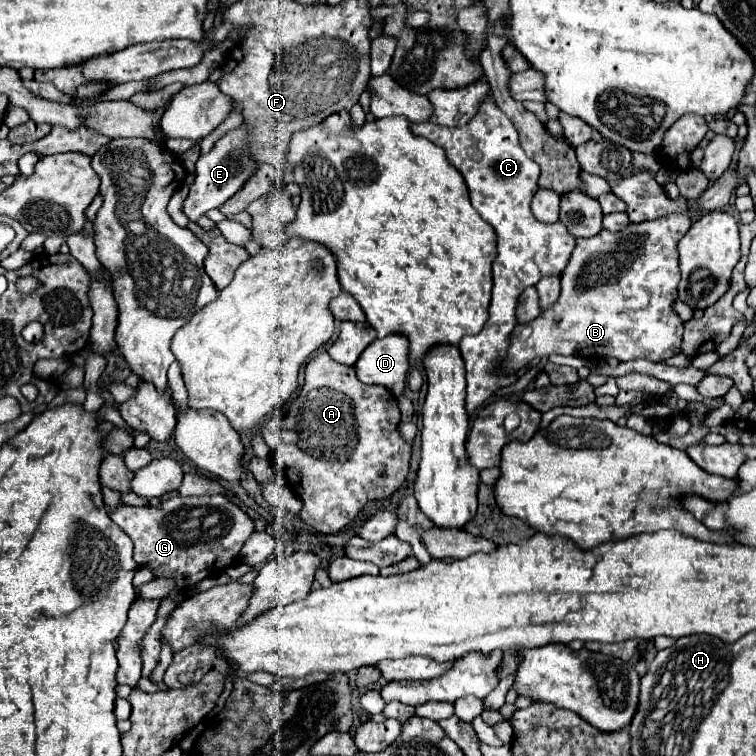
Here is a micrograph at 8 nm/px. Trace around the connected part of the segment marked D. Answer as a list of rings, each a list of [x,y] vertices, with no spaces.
[[[396,333],[386,335],[384,339],[374,339],[372,347],[360,355],[354,367],[362,383],[384,385],[400,397],[406,389],[406,377],[410,373],[408,339]]]

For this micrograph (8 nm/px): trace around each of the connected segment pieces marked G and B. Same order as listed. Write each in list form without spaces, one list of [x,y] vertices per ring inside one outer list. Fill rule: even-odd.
[[[224,495],[172,497],[158,507],[130,507],[126,503],[110,511],[110,519],[132,539],[134,559],[152,569],[156,577],[190,579],[192,585],[224,573],[238,563],[244,541],[254,533],[254,521]]]
[[[688,213],[684,215],[666,215],[660,217],[656,221],[644,221],[644,223],[630,223],[624,231],[620,233],[608,233],[606,229],[602,229],[598,235],[590,237],[590,239],[578,239],[576,241],[576,249],[572,251],[572,259],[568,263],[568,267],[564,269],[564,275],[560,277],[562,281],[562,293],[560,299],[556,301],[556,305],[548,311],[544,311],[542,315],[538,315],[532,323],[524,323],[524,325],[516,325],[512,335],[510,335],[510,345],[508,345],[508,357],[504,359],[504,363],[498,363],[498,371],[502,371],[502,375],[512,375],[518,373],[520,369],[524,369],[532,359],[542,359],[548,357],[550,353],[560,353],[560,355],[576,355],[576,357],[590,357],[590,359],[604,359],[604,357],[616,357],[620,361],[630,361],[630,359],[650,359],[650,361],[664,361],[672,355],[676,355],[680,351],[680,341],[682,341],[682,319],[672,311],[672,303],[678,297],[678,283],[680,283],[680,255],[678,255],[678,241],[682,239],[682,235],[690,229],[692,219]]]

